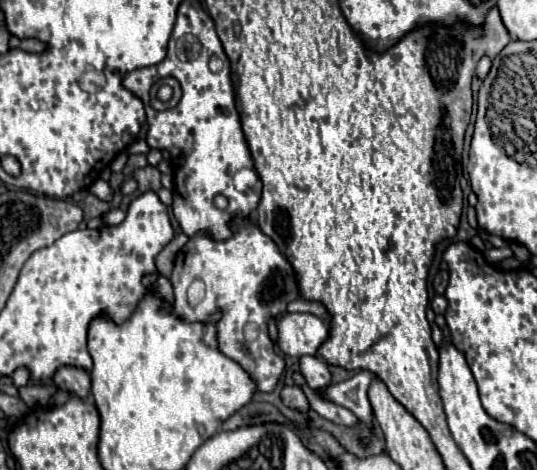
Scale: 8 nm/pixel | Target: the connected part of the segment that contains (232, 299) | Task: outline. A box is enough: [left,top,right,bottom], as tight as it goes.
[170,217,300,391]

